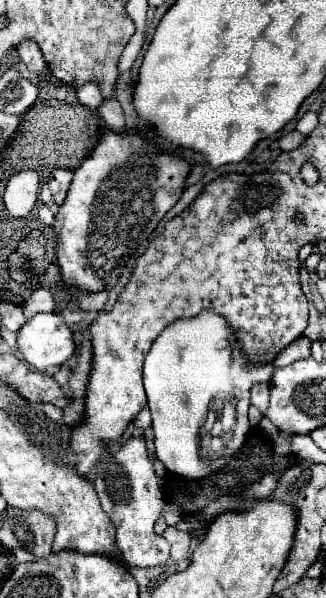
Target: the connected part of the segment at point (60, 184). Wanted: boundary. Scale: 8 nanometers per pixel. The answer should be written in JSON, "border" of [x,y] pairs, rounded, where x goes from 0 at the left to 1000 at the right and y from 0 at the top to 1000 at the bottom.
{"border":[[[166,283],[160,286],[160,299],[147,303],[147,309],[153,309],[160,333],[172,343],[190,343],[215,303],[221,303],[221,286],[209,286],[209,283]]]}

